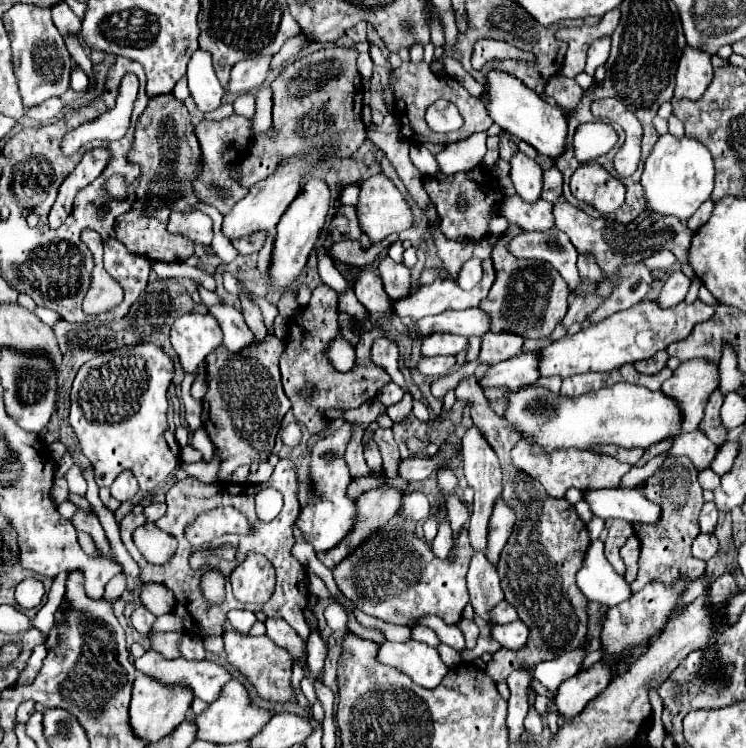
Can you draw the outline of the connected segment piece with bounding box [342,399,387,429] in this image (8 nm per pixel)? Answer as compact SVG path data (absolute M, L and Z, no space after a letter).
M374 399L364 403L359 408L350 409L342 413L345 421L358 423L362 429L367 428L371 423L376 422L380 414L386 413L387 408L378 400Z

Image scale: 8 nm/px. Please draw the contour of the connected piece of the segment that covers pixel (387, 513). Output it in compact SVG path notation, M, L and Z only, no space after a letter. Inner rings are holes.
M379 487L379 489L371 489L371 491L365 491L363 495L359 495L359 499L357 499L357 523L355 523L355 529L353 529L353 533L341 543L341 545L337 545L335 549L331 549L331 551L327 551L327 553L317 553L317 559L325 565L325 567L329 567L329 569L333 569L335 565L339 565L353 549L357 549L357 547L361 547L373 533L377 533L377 531L381 531L386 525L392 527L398 527L399 529L404 529L408 533L416 534L420 539L424 538L423 532L423 523L424 521L419 521L417 523L413 521L409 521L409 519L405 519L398 515L397 511L399 511L399 507L401 507L401 493L395 489L395 487Z

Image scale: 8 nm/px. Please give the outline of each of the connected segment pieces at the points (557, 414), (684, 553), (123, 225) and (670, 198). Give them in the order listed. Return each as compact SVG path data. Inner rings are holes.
M615 383L611 387L585 393L579 397L565 397L561 393L553 393L547 387L523 387L519 391L511 391L507 395L505 419L513 425L515 431L521 433L525 441L531 443L533 455L547 455L555 449L591 449L593 445L619 445L625 449L641 447L647 449L657 441L671 439L679 433L681 427L681 411L675 401L669 401L661 391L649 391L647 387L631 385L631 383Z
M669 457L661 469L645 481L641 493L661 505L661 521L657 525L635 525L635 535L641 541L639 575L631 589L639 591L651 581L661 581L671 585L677 577L697 579L705 573L705 561L691 555L691 541L699 535L699 513L703 507L701 485L697 481L697 469L687 457Z
M169 95L153 97L137 121L135 147L131 149L131 161L141 165L141 185L137 189L137 201L131 211L123 213L115 221L117 239L137 255L153 261L173 263L185 261L193 255L191 241L167 231L171 209L193 209L197 197L193 181L201 173L201 147L197 145L195 127L183 101Z
M671 133L659 135L649 157L645 159L641 185L645 189L645 213L673 215L687 221L713 191L713 157L705 145L691 137L671 137Z

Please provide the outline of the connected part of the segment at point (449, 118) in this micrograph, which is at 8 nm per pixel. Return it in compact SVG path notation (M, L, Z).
M439 99L427 109L427 125L437 133L451 133L457 131L463 125L463 121L457 105Z

